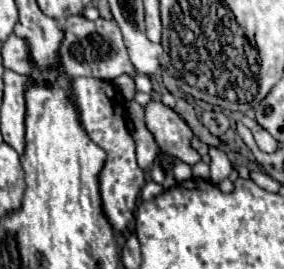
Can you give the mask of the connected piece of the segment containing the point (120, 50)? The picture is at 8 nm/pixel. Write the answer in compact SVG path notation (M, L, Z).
M72 16L68 18L64 30L64 40L60 44L58 52L58 64L52 68L52 74L68 74L68 76L94 76L100 80L114 80L122 74L136 72L132 68L128 48L124 44L122 32L116 24L116 20L88 20L84 16Z

